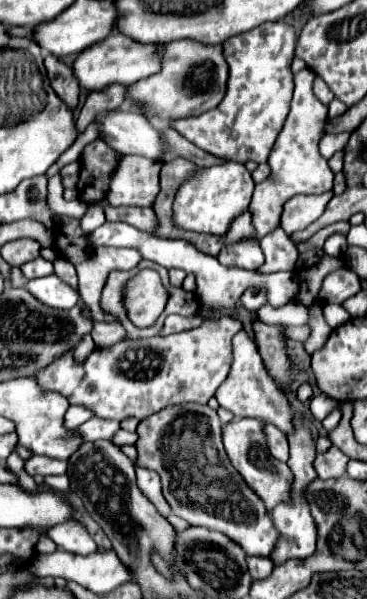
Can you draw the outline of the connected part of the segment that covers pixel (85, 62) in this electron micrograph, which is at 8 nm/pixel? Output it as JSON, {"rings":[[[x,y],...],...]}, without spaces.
{"rings":[[[113,33],[113,35],[107,35],[103,41],[95,43],[93,47],[87,47],[75,57],[71,65],[73,77],[89,93],[103,91],[105,87],[115,83],[131,85],[139,79],[145,79],[147,75],[151,75],[151,71],[155,71],[155,67],[159,67],[159,63],[155,63],[155,51],[157,51],[157,45],[141,45],[141,43],[135,43],[133,39],[127,39],[121,33]]]}

